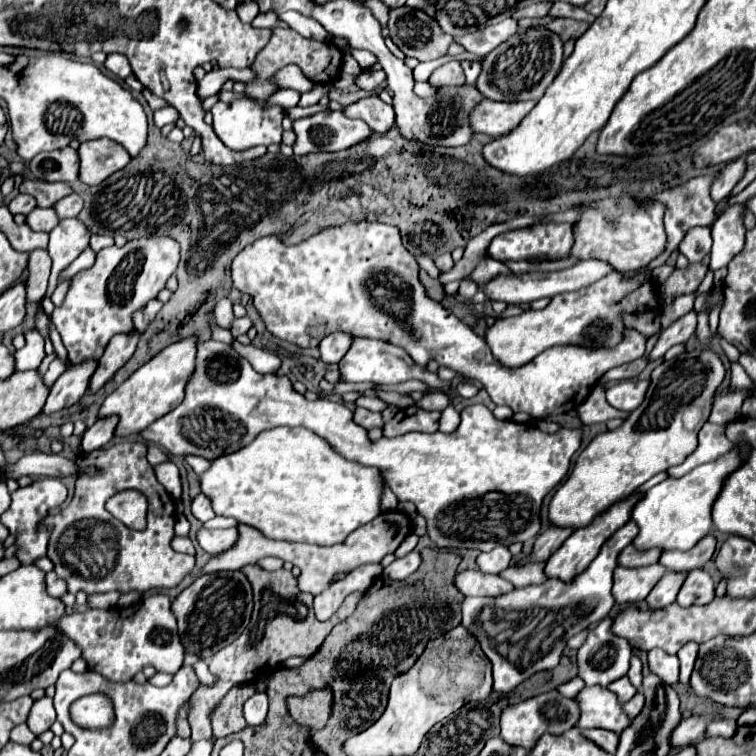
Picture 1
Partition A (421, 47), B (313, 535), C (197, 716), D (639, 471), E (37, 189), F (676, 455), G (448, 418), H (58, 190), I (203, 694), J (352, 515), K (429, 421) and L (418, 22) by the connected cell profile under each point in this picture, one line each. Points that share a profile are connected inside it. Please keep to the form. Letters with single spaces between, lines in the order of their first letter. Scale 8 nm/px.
A L
B J
C I
D F
E H
G
K

